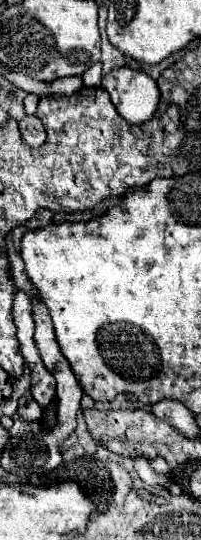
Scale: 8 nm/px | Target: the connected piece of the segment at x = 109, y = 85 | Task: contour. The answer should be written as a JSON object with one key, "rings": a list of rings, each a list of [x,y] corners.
{"rings":[[[130,67],[112,69],[108,75],[104,75],[102,87],[108,91],[116,111],[128,123],[148,121],[160,101],[156,81],[144,71],[136,71]]]}

